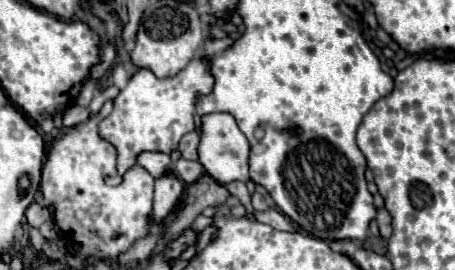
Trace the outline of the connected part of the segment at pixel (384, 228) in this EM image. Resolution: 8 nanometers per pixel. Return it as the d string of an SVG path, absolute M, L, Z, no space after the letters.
M379 209L377 211L377 225L379 225L379 233L383 239L391 237L391 215L387 213L387 209Z

